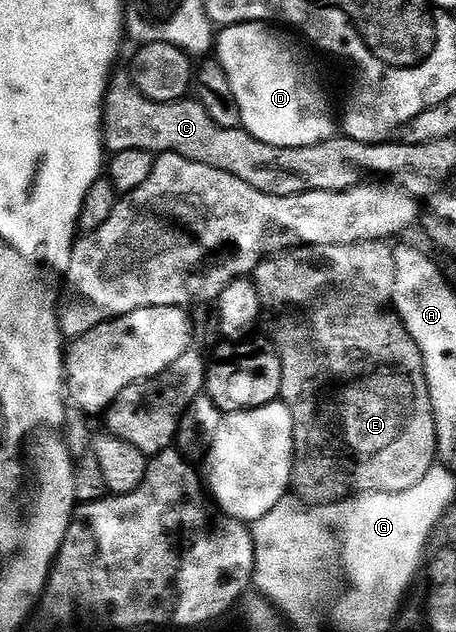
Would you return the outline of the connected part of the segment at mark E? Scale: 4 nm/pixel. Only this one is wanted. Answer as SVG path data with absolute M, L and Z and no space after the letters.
M374 241L374 242L357 242L357 243L349 243L349 244L329 244L328 246L297 246L293 250L285 250L281 254L272 254L269 258L264 258L262 262L260 262L259 267L253 271L253 281L255 287L257 288L257 292L259 293L259 299L261 300L261 304L263 305L263 310L266 313L271 313L271 330L275 333L275 338L273 337L273 345L276 350L278 350L279 355L281 356L281 398L282 401L287 403L288 408L291 410L291 415L295 420L295 448L297 451L297 458L305 458L305 456L309 456L309 458L318 459L318 451L323 450L323 456L321 454L321 458L323 462L332 462L334 466L337 466L345 476L339 480L339 488L335 488L333 492L335 492L335 500L345 499L352 497L354 494L366 494L368 493L365 487L361 486L361 484L355 484L353 482L353 476L355 476L355 472L357 472L357 468L359 466L363 466L363 464L367 464L367 462L371 462L371 460L375 460L377 456L381 456L385 450L389 450L393 444L397 444L399 440L403 442L403 438L407 436L407 430L411 428L411 440L413 440L413 470L417 470L417 472L426 472L431 470L431 467L436 465L437 455L439 453L439 429L437 428L437 424L435 423L435 409L433 408L433 400L429 396L429 384L427 383L427 373L425 372L425 364L423 363L423 357L421 356L421 348L417 348L417 344L413 340L413 336L408 332L407 329L403 326L403 320L399 317L399 314L396 313L394 308L394 299L395 299L395 250L392 247L389 248L390 245L386 241Z

